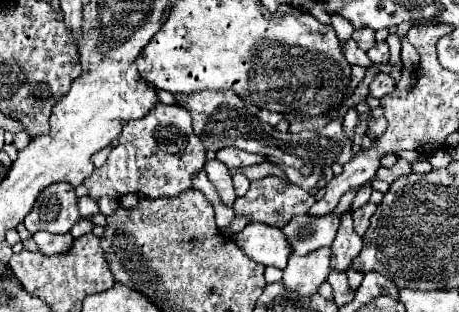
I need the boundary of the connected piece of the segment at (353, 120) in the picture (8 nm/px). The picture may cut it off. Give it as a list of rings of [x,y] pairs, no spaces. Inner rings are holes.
[[[351,107],[351,109],[347,111],[347,115],[343,117],[345,135],[347,135],[349,139],[353,139],[353,137],[355,137],[355,125],[357,125],[357,121],[359,121],[359,117],[357,117],[357,111],[355,111],[355,107]]]

